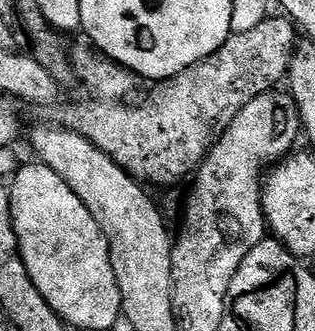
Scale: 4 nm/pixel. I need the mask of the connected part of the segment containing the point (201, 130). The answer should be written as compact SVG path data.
M269 17L247 33L229 35L210 57L173 79L163 80L145 107L127 107L129 104L124 101L93 98L92 103L57 106L55 122L89 139L123 171L145 185L187 180L207 157L218 129L227 127L254 97L285 82L298 31L291 19L279 18Z

